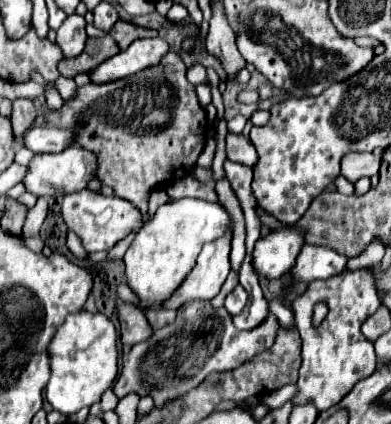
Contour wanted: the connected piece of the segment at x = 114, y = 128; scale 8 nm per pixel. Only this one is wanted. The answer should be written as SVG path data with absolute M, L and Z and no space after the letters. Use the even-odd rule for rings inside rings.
M175 51L165 53L159 67L151 67L141 73L135 73L135 75L129 75L129 77L123 77L123 79L117 79L117 81L105 83L105 85L89 83L89 85L77 87L75 97L69 101L63 101L61 109L57 109L57 111L51 111L49 107L45 109L45 121L51 123L53 127L61 127L61 129L71 129L73 121L79 123L79 131L73 137L73 145L93 151L97 155L97 181L101 185L111 187L113 195L133 203L141 211L143 217L147 217L147 197L153 189L165 187L171 181L187 177L195 171L197 157L201 155L201 151L205 147L205 129L207 129L205 109L199 105L195 87L187 81L187 69ZM165 105L173 107L173 109L171 109L169 125L161 129L161 121L153 121L153 119L157 117L157 109L161 111ZM133 123L135 123L135 127L139 127L141 135L137 135L137 133L131 135Z

